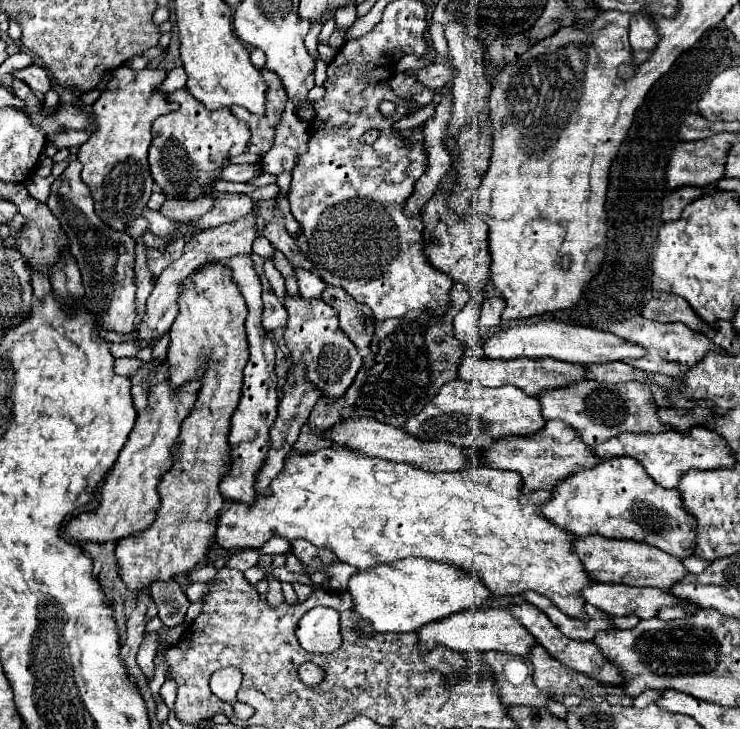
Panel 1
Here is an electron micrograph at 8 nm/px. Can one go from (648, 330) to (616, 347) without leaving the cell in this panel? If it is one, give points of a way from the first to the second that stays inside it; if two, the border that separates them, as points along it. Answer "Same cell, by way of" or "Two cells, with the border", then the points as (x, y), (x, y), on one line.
Two cells, with the border (594, 327), (611, 332), (613, 335), (618, 335), (624, 340), (629, 341), (629, 343), (640, 345), (646, 351), (644, 357), (626, 360), (626, 362)

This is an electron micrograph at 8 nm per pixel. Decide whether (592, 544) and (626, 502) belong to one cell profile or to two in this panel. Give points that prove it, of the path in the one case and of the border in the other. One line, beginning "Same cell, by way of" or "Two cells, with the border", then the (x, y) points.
Two cells, with the border (575, 537), (600, 535), (611, 539), (640, 541), (641, 543), (661, 549), (661, 551), (669, 555), (682, 558)

